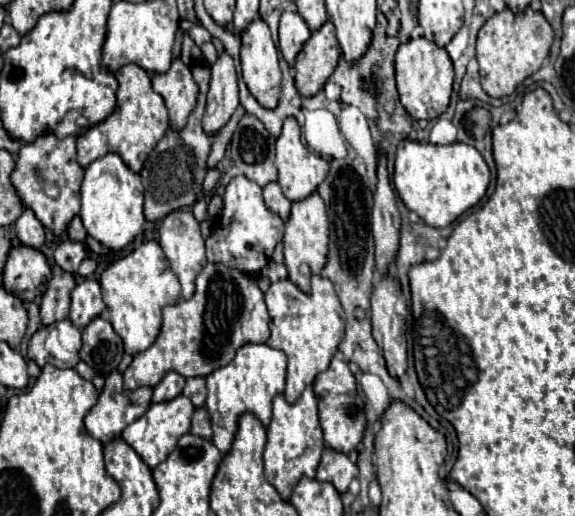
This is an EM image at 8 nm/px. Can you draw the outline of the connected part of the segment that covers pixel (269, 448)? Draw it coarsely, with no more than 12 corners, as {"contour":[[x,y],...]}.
{"contour":[[274,398],[266,480],[282,500],[314,478],[324,450],[318,402]]}

